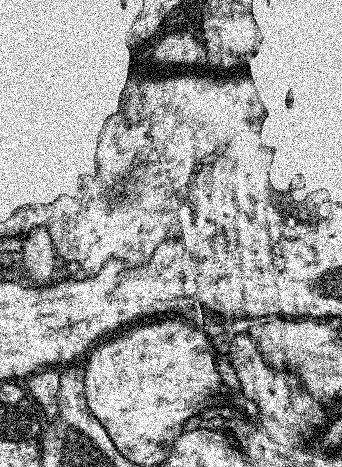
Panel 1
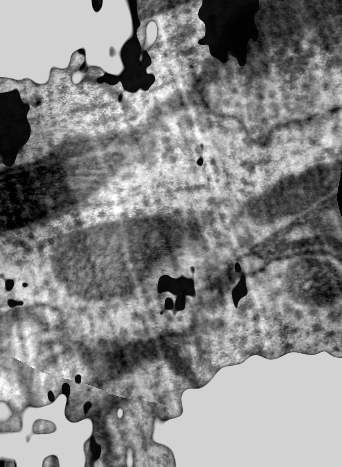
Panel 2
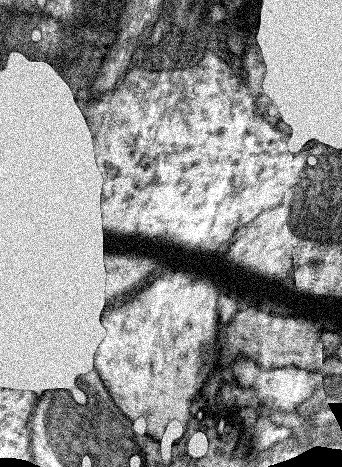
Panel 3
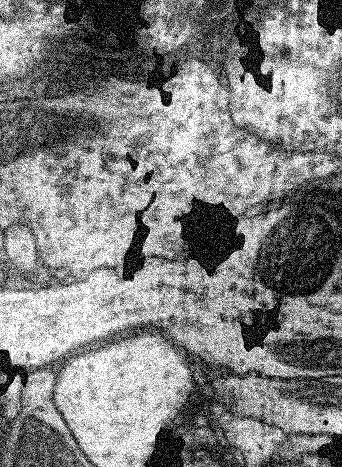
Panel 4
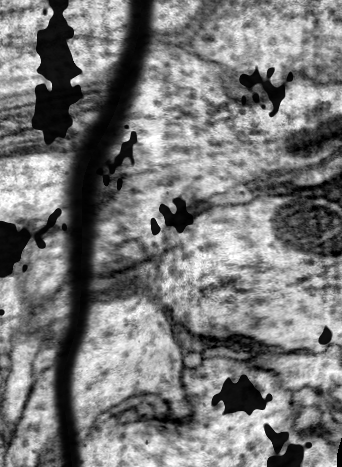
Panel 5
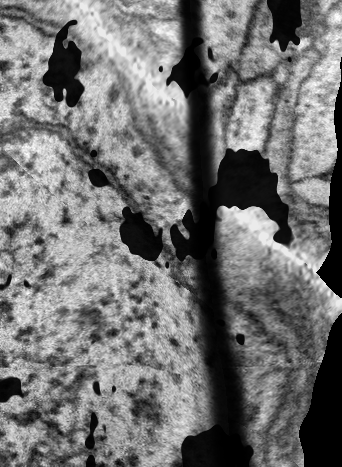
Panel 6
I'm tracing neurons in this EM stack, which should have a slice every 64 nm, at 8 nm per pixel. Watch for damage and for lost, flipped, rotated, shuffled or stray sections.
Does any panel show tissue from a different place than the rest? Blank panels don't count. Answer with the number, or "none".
6

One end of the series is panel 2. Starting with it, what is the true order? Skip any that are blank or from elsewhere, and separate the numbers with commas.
2, 5, 1, 4, 3

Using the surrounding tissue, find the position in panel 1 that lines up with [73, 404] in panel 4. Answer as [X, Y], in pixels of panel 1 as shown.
[103, 403]

